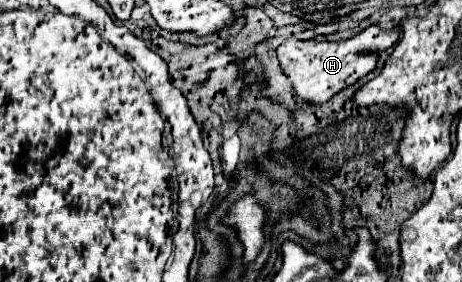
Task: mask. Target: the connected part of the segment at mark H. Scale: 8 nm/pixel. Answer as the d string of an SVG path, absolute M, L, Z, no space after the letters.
M370 26L362 34L350 38L350 40L342 40L342 42L290 38L278 46L278 60L280 60L284 74L290 78L290 82L296 90L296 96L300 96L302 100L308 100L308 102L322 104L322 102L330 100L334 94L342 92L344 88L352 86L354 82L358 82L360 78L370 74L378 64L378 56L398 42L398 34L400 34L398 28L382 30L378 26Z

